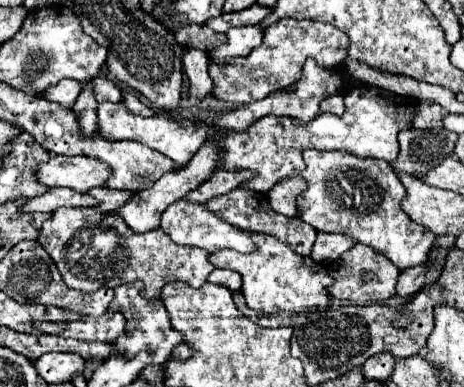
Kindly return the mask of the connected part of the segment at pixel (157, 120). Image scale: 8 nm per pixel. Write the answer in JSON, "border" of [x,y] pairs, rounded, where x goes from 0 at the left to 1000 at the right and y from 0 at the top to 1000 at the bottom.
{"border":[[[222,264],[213,269],[209,279],[209,300],[213,300],[213,341],[226,351],[226,357],[244,357],[244,362],[291,362],[291,367],[304,367],[330,388],[343,388],[347,398],[364,403],[377,424],[386,429],[399,429],[416,398],[442,372],[446,362],[446,326],[438,315],[429,315],[425,305],[416,310],[399,310],[390,315],[386,305],[373,310],[369,295],[360,289],[343,289],[325,305],[308,305],[308,300],[295,300],[295,295],[282,295],[261,264],[256,269],[244,269],[244,264]]]}

